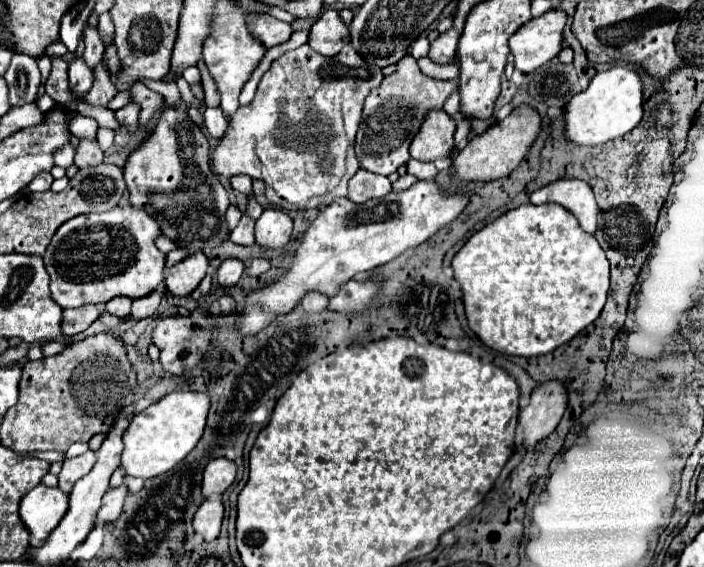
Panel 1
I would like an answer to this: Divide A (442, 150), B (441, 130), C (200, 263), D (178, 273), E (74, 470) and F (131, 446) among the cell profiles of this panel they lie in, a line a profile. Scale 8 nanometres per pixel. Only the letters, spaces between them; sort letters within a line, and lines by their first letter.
A B
C D
E
F

